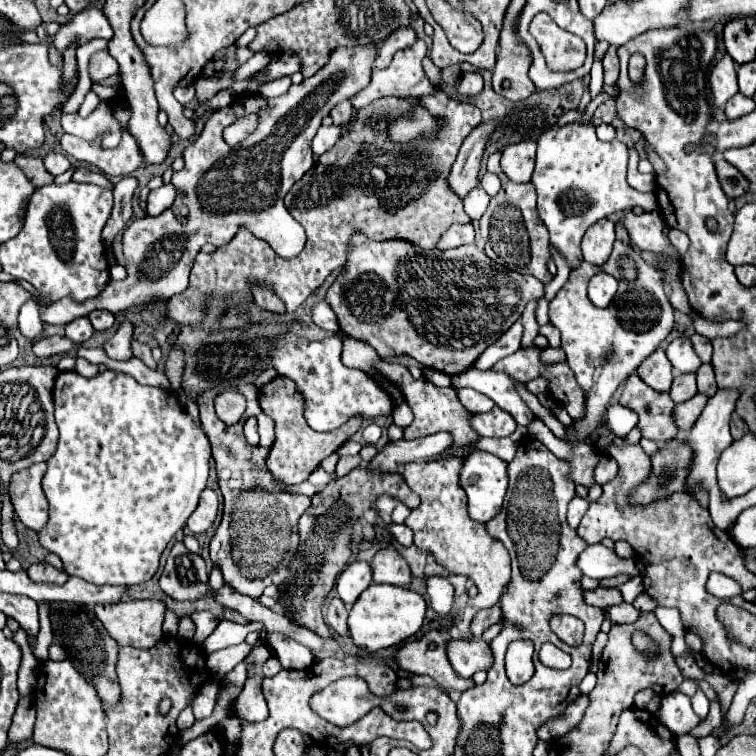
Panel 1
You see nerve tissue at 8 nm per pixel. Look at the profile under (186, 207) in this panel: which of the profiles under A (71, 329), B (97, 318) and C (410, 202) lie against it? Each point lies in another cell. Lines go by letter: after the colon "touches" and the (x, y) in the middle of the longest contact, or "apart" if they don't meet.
A: touches (74, 319)
B: touches (100, 308)
C: touches (293, 217)

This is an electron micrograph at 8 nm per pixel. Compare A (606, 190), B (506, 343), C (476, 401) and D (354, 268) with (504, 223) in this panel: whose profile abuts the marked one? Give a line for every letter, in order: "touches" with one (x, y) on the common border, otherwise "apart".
A: touches (538, 213)
B: apart
C: apart
D: touches (513, 270)

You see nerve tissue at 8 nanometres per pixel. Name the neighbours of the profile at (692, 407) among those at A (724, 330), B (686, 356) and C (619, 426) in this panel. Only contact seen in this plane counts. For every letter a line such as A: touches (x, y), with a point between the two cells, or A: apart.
A: apart
B: apart
C: apart

